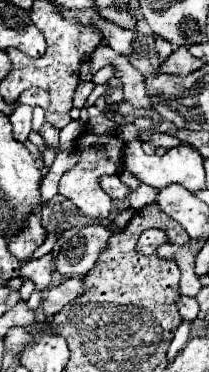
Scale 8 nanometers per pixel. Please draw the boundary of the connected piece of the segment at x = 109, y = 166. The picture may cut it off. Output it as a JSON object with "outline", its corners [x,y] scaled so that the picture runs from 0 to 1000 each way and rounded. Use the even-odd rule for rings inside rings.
{"outline":[[[411,366],[411,376],[469,376],[440,392],[392,392],[392,414],[383,414],[383,441],[364,441],[364,452],[344,452],[335,462],[316,462],[316,473],[297,473],[287,484],[287,522],[306,532],[325,532],[335,543],[354,543],[354,554],[411,581],[411,586],[517,586],[536,570],[536,532],[488,516],[469,478],[488,468],[517,462],[565,462],[584,446],[584,403],[593,403],[593,382],[565,376],[555,366]]]}

